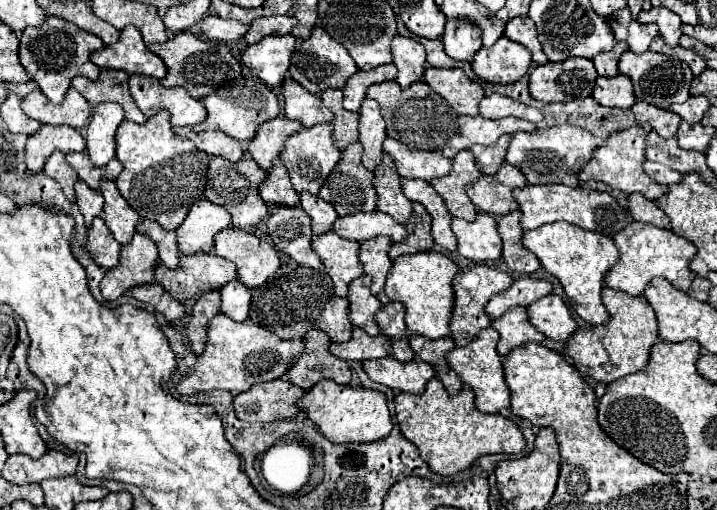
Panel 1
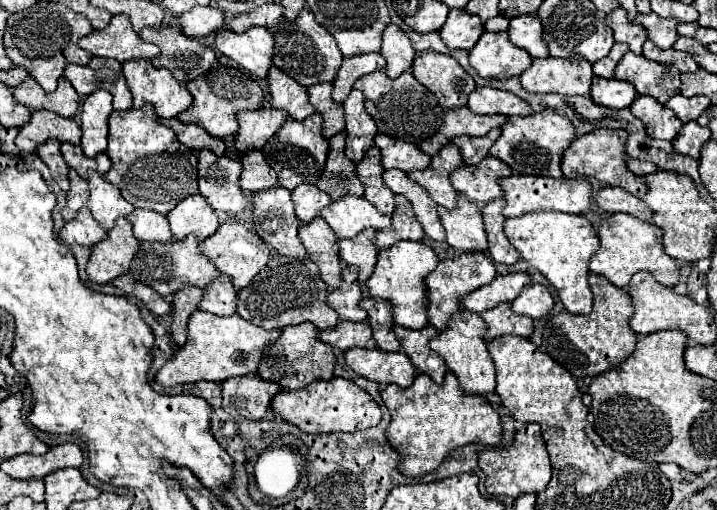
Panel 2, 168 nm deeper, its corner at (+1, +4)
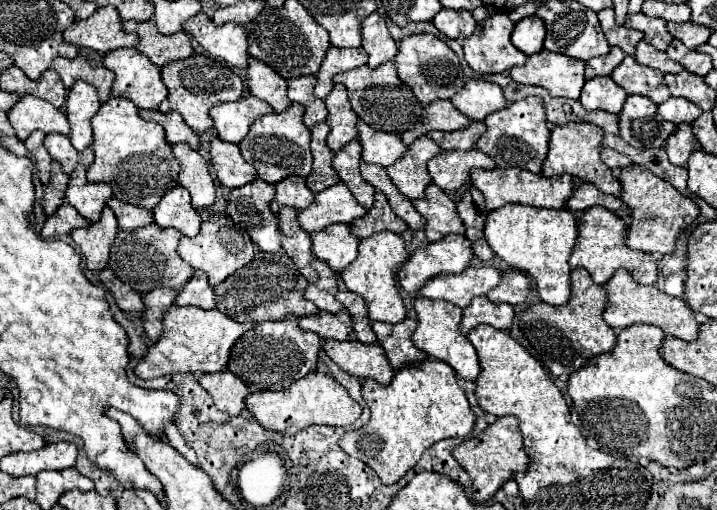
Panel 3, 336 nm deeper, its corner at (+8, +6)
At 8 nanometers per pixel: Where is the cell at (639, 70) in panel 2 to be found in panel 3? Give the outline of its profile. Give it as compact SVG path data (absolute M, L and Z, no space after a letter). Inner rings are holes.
M626 56L624 62L612 72L612 80L620 84L628 94L644 94L654 104L662 104L670 98L664 74L638 64L632 56Z

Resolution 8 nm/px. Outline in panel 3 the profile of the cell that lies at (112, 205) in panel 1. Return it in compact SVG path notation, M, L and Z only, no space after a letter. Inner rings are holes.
M78 166L70 174L68 188L66 188L66 202L74 206L86 220L96 222L100 220L100 212L106 206L106 200L112 196L108 184L90 184L86 180L86 168Z

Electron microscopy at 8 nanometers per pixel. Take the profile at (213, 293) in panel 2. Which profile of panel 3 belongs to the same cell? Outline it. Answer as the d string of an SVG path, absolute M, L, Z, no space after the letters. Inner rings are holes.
M196 270L194 276L184 284L184 288L176 296L178 306L198 306L202 310L214 308L214 292L208 286L204 272Z

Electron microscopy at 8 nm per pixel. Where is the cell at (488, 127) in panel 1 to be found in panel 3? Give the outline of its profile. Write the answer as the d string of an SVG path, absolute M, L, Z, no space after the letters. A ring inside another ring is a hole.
M434 100L428 106L422 106L422 118L420 122L416 122L412 128L408 128L408 132L404 132L402 142L404 144L412 144L412 140L420 138L422 134L428 134L430 130L460 130L466 128L468 124L472 124L472 120L468 120L466 116L462 116L450 100Z

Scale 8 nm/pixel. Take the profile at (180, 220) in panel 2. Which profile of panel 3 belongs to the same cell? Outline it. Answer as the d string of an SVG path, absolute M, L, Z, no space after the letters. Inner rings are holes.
M176 186L168 190L162 200L152 210L154 222L160 228L176 228L184 236L196 236L200 232L200 214L190 204L190 194L186 188Z

